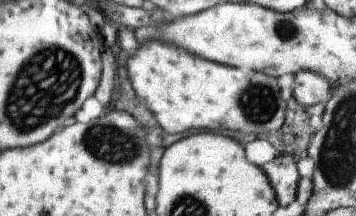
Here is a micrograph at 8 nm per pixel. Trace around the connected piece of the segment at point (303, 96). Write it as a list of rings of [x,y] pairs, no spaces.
[[[299,71],[293,75],[292,97],[302,106],[319,104],[329,98],[330,83],[311,71]]]

